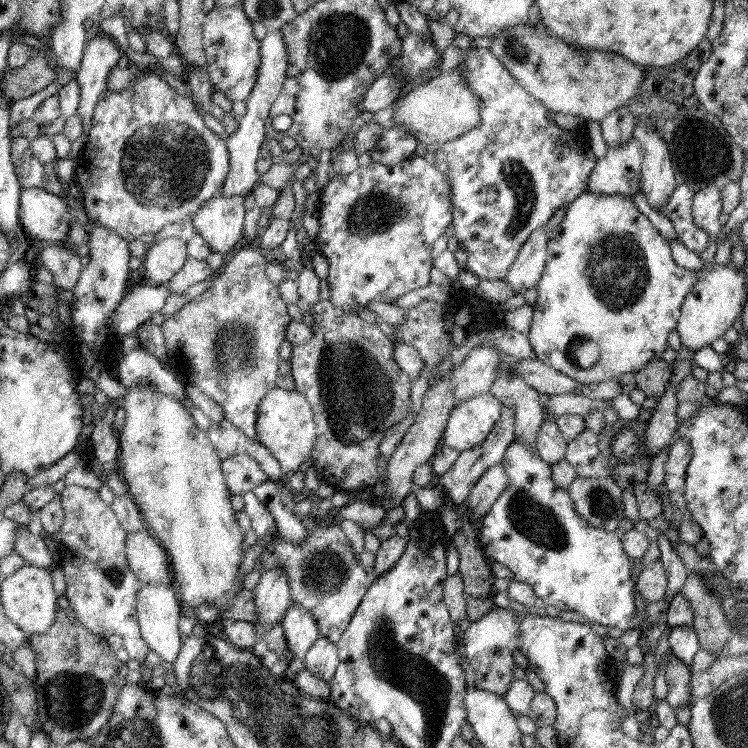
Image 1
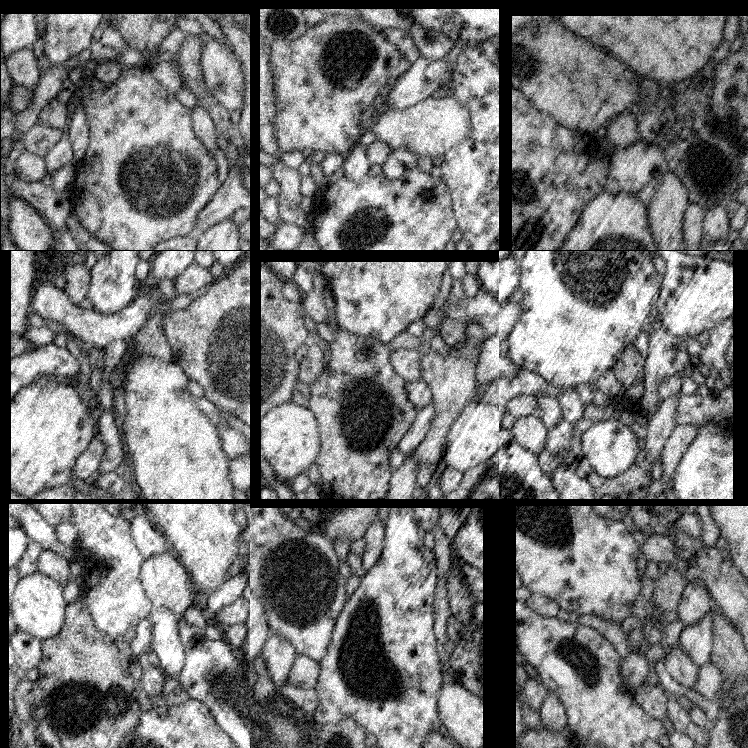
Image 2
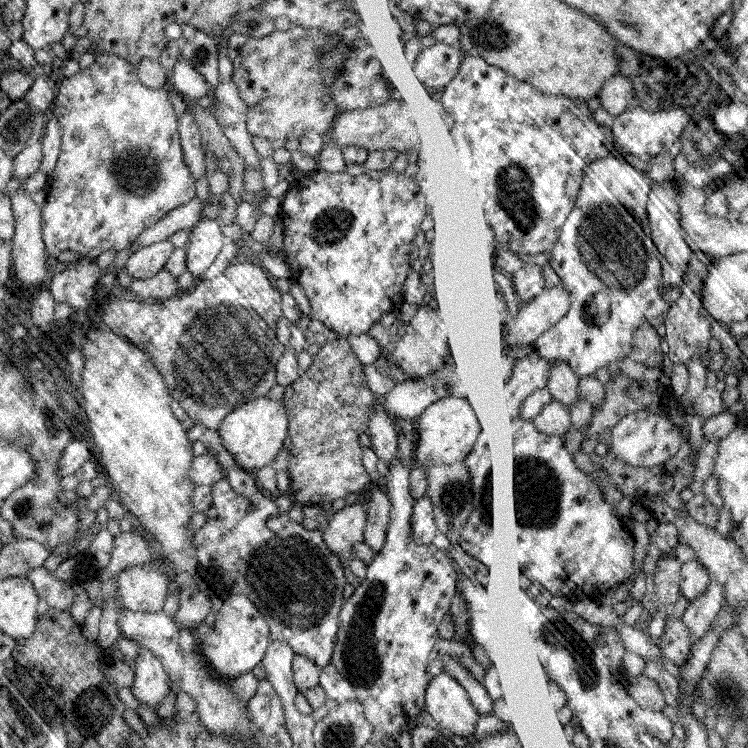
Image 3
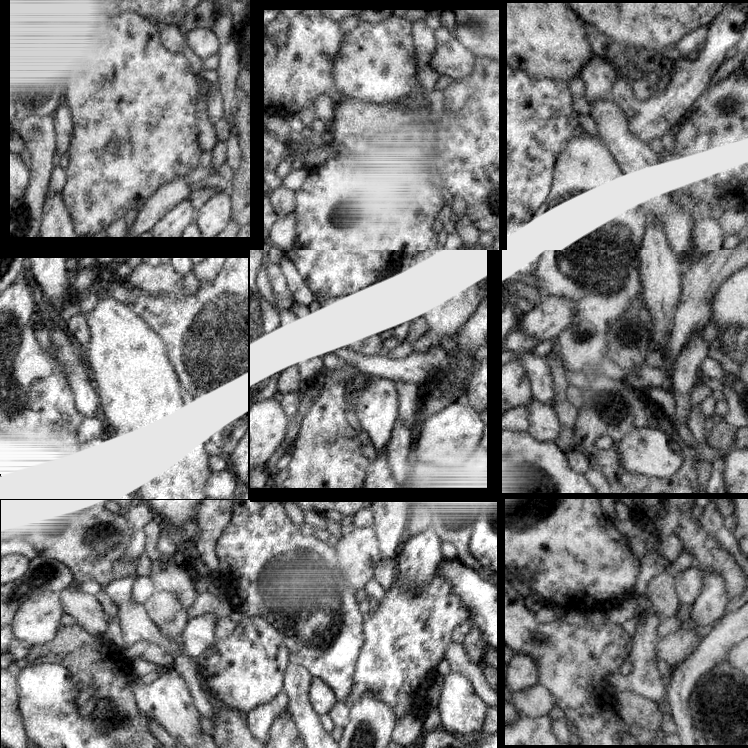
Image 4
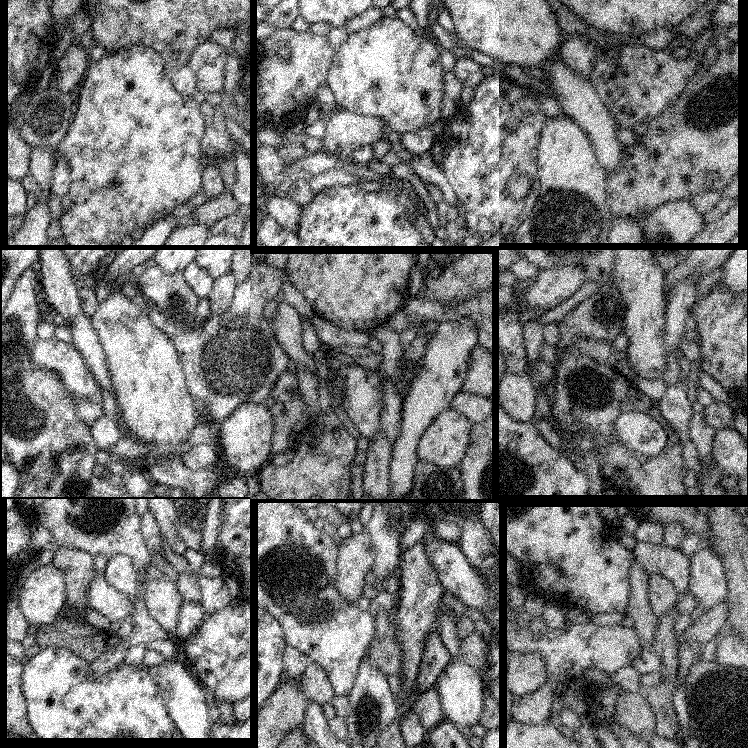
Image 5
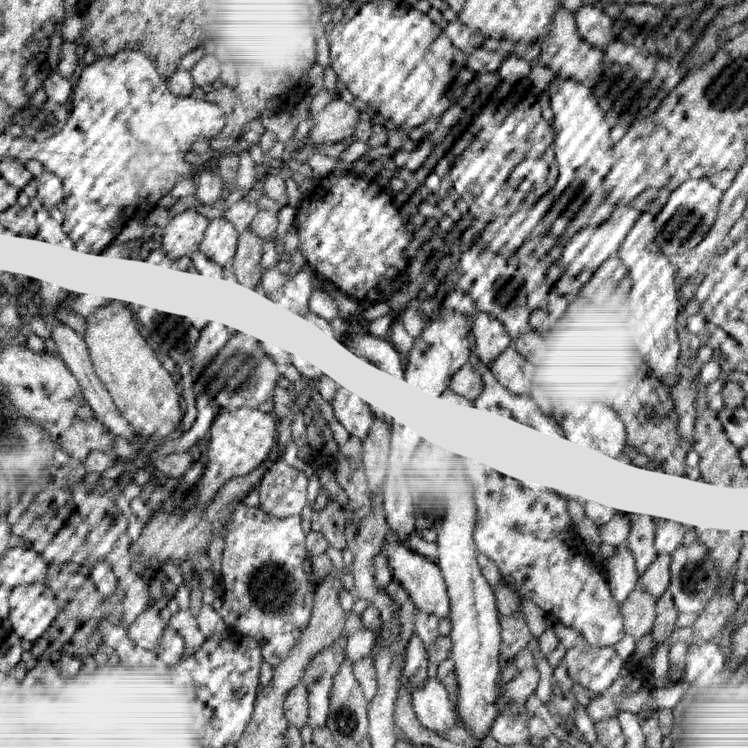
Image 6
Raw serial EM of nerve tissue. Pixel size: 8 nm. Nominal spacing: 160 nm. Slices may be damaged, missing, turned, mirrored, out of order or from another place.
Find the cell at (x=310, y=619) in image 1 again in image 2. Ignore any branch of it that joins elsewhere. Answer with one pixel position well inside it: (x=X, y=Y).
(x=279, y=654)

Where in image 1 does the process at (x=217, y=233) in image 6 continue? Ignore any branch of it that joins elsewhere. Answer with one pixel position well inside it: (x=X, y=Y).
(x=220, y=222)

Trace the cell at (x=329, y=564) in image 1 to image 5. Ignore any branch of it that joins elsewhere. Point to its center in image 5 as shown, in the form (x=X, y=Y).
(x=277, y=561)

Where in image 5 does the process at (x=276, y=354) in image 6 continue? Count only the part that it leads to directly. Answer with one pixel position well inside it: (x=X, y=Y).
(x=287, y=325)

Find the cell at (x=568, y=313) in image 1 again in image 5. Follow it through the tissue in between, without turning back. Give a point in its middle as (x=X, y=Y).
(x=571, y=223)

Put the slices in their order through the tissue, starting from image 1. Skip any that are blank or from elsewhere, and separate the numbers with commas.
1, 2, 3, 4, 5, 6

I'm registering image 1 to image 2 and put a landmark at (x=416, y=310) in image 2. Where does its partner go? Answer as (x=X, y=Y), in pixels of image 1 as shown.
(x=405, y=297)

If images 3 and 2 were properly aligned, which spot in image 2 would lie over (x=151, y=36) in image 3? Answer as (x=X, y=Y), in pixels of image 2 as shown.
(x=171, y=45)

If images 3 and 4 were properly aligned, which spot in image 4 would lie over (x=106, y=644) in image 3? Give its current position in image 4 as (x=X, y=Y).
(x=126, y=650)

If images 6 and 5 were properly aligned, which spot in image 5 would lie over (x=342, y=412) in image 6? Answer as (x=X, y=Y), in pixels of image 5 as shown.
(x=339, y=404)

